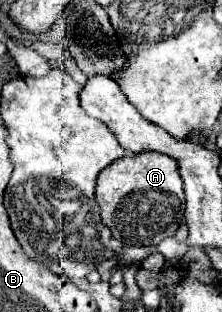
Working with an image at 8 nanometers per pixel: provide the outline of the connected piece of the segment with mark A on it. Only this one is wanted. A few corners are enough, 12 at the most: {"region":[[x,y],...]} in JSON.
{"region":[[130,154],[98,176],[102,224],[158,246],[184,220],[178,164]]}

